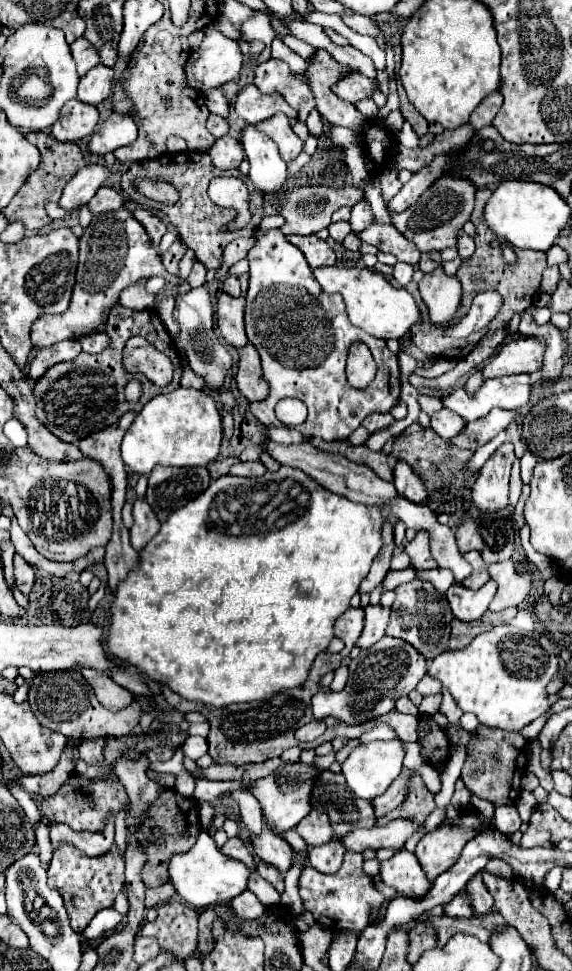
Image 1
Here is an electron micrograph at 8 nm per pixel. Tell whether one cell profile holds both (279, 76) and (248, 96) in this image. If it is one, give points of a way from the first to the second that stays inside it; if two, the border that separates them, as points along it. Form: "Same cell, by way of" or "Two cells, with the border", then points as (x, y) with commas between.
Two cells, with the border (254, 83), (267, 95), (272, 95), (276, 92), (281, 93), (287, 100), (287, 103), (293, 109), (296, 109), (298, 117), (295, 121)

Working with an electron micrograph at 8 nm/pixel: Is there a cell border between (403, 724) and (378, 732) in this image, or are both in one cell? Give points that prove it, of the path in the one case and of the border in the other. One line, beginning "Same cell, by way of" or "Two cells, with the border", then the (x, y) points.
Two cells, with the border (380, 720), (382, 722), (388, 723), (389, 725), (391, 725), (391, 727), (393, 727), (395, 733), (397, 733), (397, 735), (399, 736), (400, 742)

